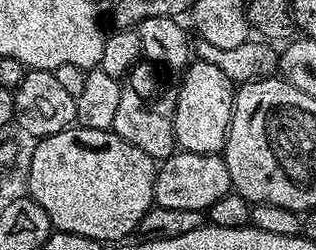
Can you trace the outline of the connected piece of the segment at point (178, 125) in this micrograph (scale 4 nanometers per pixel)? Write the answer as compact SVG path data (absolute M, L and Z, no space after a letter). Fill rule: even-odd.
M194 60L184 70L177 102L171 105L177 149L186 153L221 153L233 118L235 83L212 63Z

